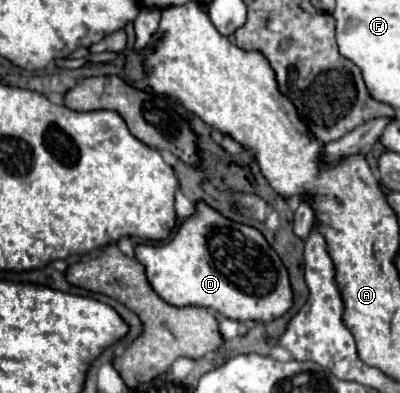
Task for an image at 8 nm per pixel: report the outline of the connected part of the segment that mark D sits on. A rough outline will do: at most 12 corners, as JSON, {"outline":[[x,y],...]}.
{"outline":[[206,203],[136,259],[170,305],[272,321],[288,271]]}

